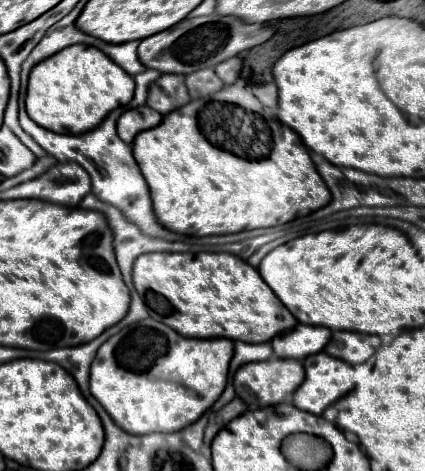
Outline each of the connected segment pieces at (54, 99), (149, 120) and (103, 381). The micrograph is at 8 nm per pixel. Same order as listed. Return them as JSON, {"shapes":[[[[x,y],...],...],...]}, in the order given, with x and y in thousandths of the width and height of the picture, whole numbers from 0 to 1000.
{"shapes":[[[[174,93],[75,144],[61,200],[61,238],[99,272],[136,285],[193,285],[226,272],[268,229],[301,225],[315,204],[315,166],[221,98]]],[[[348,225],[306,229],[278,251],[278,289],[296,306],[311,306],[311,297],[320,293],[325,280],[362,272],[367,263],[376,263],[376,255],[381,255],[381,242],[348,229]]],[[[282,709],[235,735],[212,781],[212,832],[301,921],[419,917],[461,896],[527,832],[551,743],[546,722],[414,713],[414,722],[395,730],[395,747],[372,756],[348,790],[311,790],[278,777],[268,756],[278,726]]]]}

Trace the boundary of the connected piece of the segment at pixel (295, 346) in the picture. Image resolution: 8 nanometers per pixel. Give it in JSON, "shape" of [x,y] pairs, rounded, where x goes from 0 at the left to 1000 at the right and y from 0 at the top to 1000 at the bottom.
{"shape":[[[696,688],[673,709],[659,709],[640,722],[645,752],[654,760],[696,760],[715,764],[720,756],[734,756],[734,747],[753,747],[767,739],[781,705],[758,692],[720,692]]]}

